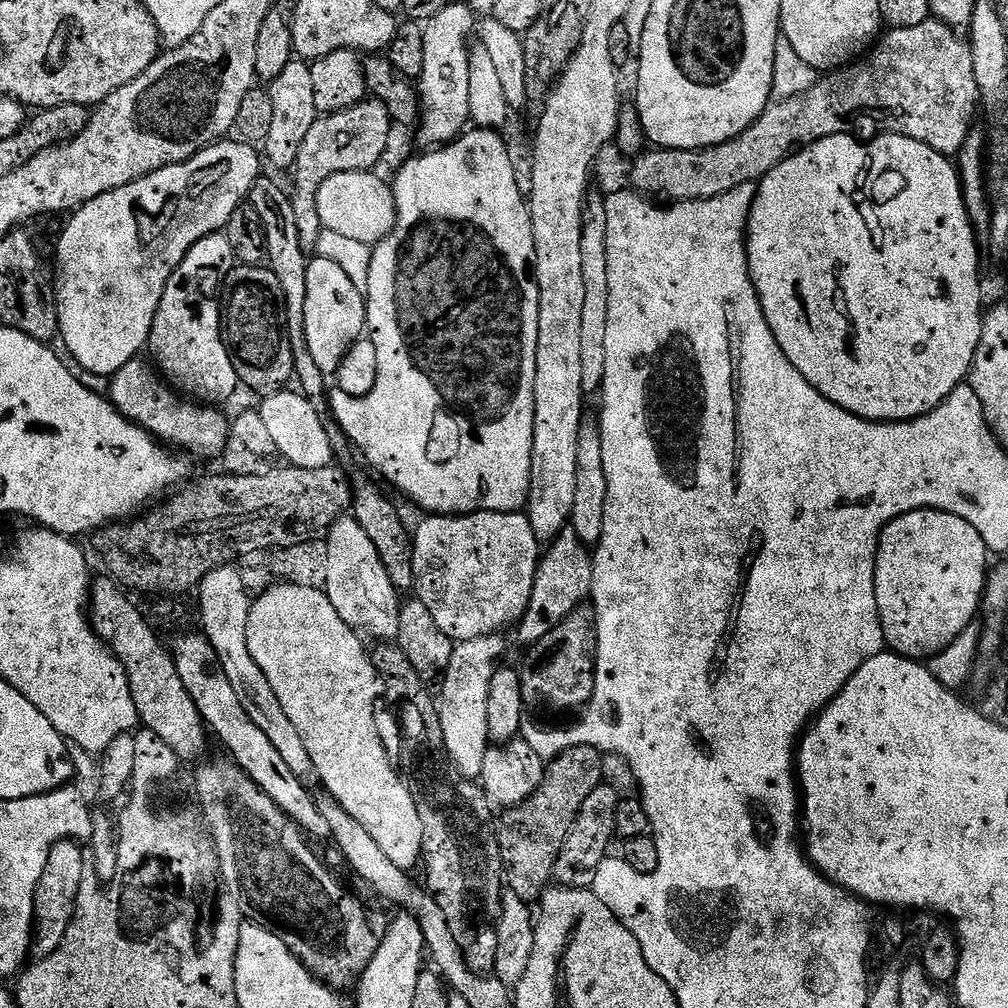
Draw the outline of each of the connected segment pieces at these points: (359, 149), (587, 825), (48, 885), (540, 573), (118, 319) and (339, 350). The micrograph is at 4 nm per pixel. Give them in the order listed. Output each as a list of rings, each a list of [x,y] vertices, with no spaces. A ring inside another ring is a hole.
[[[368,98],[364,103],[355,104],[354,107],[341,112],[321,115],[314,122],[314,126],[310,126],[306,138],[302,138],[302,150],[298,150],[294,169],[296,185],[290,188],[294,219],[298,222],[305,252],[312,254],[317,251],[316,243],[320,232],[324,230],[322,218],[318,216],[316,195],[326,178],[334,178],[334,174],[343,172],[373,171],[382,158],[392,124],[393,118],[388,107],[381,100]]]
[[[602,782],[594,790],[590,790],[590,798],[582,802],[582,810],[578,810],[578,818],[574,818],[572,829],[568,831],[566,842],[554,862],[553,881],[565,888],[591,889],[598,878],[598,870],[605,867],[604,855],[608,852],[608,843],[614,840],[614,810],[620,805],[622,796]]]
[[[69,838],[56,844],[50,850],[50,858],[46,858],[46,870],[42,870],[42,878],[36,891],[36,922],[34,925],[34,943],[31,955],[37,961],[45,960],[50,954],[62,946],[62,938],[66,938],[66,930],[70,930],[70,922],[78,906],[78,890],[82,890],[82,878],[86,867],[86,852],[77,841]]]
[[[565,530],[556,539],[547,545],[546,551],[540,557],[540,565],[534,578],[534,590],[530,594],[530,602],[526,606],[524,616],[518,622],[520,628],[520,640],[524,646],[531,646],[558,622],[562,622],[573,610],[581,607],[592,594],[592,557],[589,545],[583,544],[578,534],[571,530]]]
[[[225,138],[217,143],[209,144],[208,147],[204,148],[200,153],[191,160],[184,160],[181,164],[171,164],[166,166],[162,170],[154,170],[154,174],[146,174],[142,178],[138,178],[134,182],[130,182],[126,186],[118,186],[118,190],[110,190],[106,194],[102,194],[98,198],[94,198],[90,202],[86,202],[81,208],[75,209],[67,217],[68,225],[60,232],[60,241],[56,244],[56,276],[54,272],[54,287],[56,290],[56,305],[58,306],[58,322],[60,323],[60,334],[59,339],[64,340],[64,348],[89,372],[92,376],[105,376],[105,378],[111,378],[116,375],[118,370],[122,370],[122,366],[126,366],[126,362],[137,359],[141,355],[140,351],[143,353],[145,351],[146,345],[148,343],[148,335],[150,330],[154,326],[154,314],[158,314],[158,302],[162,302],[162,294],[166,290],[166,282],[170,278],[173,267],[182,262],[182,258],[186,258],[186,254],[190,250],[190,246],[194,246],[194,242],[198,242],[202,238],[206,238],[210,234],[219,232],[221,230],[227,229],[228,223],[230,222],[230,214],[234,214],[234,210],[238,210],[241,206],[241,203],[249,199],[252,187],[256,185],[257,180],[260,179],[262,175],[262,169],[260,169],[260,160],[262,164],[262,156],[259,151],[251,143],[241,142],[239,139],[234,138]]]
[[[321,258],[309,259],[306,274],[306,322],[304,325],[306,326],[306,342],[310,342],[310,354],[318,365],[318,370],[322,370],[325,377],[335,377],[348,351],[366,332],[365,293],[358,286],[354,286],[354,282],[350,282],[345,270],[342,270],[336,262]]]

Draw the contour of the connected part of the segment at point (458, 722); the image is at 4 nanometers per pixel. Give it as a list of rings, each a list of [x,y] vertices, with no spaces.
[[[503,635],[479,636],[473,640],[459,641],[450,654],[450,666],[446,666],[442,683],[439,685],[438,707],[442,738],[446,742],[448,757],[467,780],[479,781],[482,762],[490,747],[486,709],[490,707],[490,678],[504,656]]]

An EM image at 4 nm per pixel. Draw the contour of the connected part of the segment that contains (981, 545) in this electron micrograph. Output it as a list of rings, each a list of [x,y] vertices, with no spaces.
[[[923,508],[894,518],[880,535],[874,574],[885,645],[900,656],[921,662],[946,650],[962,630],[973,627],[972,619],[981,611],[984,581],[990,571],[988,559],[990,553],[986,542],[982,542],[982,534],[954,514]]]

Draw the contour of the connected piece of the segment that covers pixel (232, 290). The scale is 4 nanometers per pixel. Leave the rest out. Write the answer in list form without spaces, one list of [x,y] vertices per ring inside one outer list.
[[[240,266],[228,275],[222,289],[222,339],[245,389],[265,397],[293,383],[294,354],[290,350],[286,298],[271,268]]]

